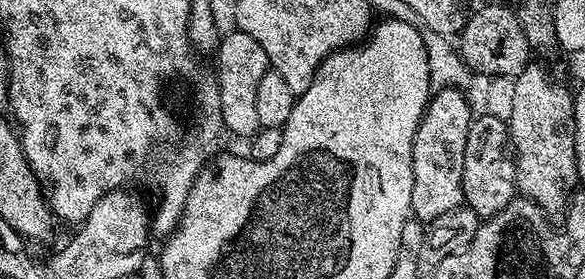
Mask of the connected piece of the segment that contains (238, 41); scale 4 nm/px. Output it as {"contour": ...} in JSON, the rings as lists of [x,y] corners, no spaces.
{"contour":[[[231,31],[219,40],[216,50],[216,72],[218,74],[218,86],[220,87],[220,111],[226,124],[227,134],[243,139],[249,139],[262,128],[260,118],[256,112],[256,87],[260,79],[270,69],[268,55],[264,55],[264,47],[252,39],[252,35]]]}

